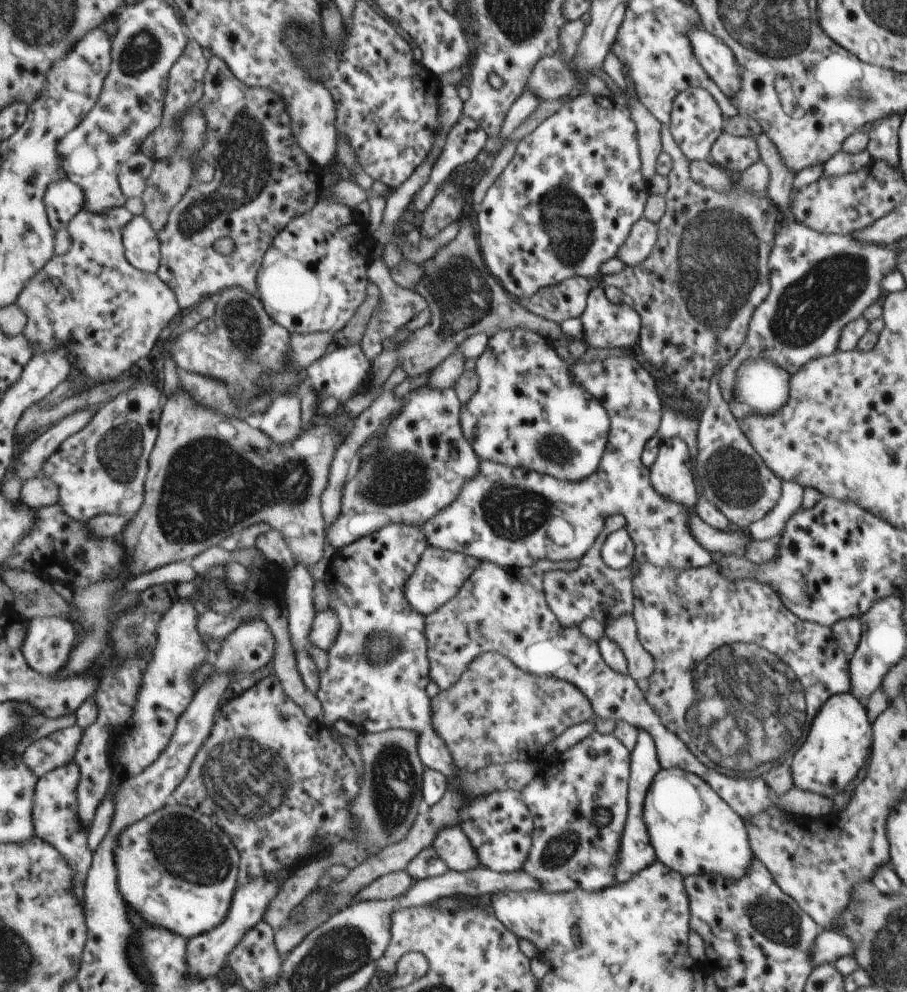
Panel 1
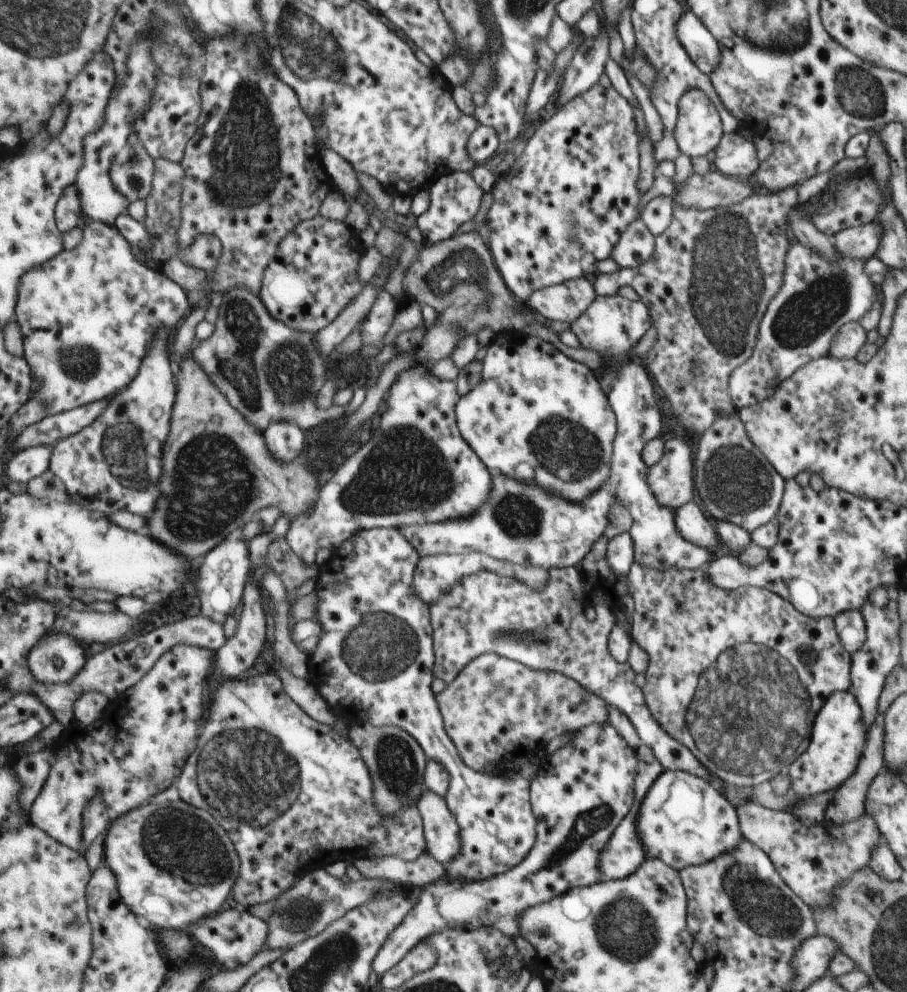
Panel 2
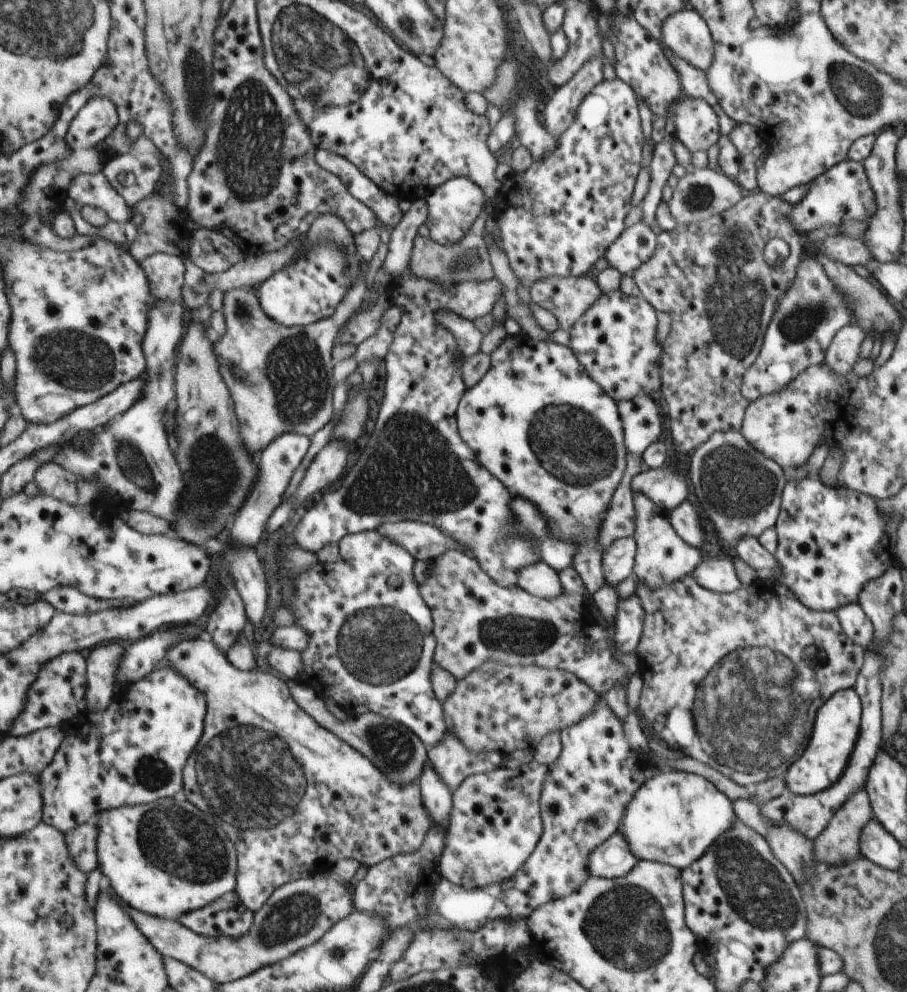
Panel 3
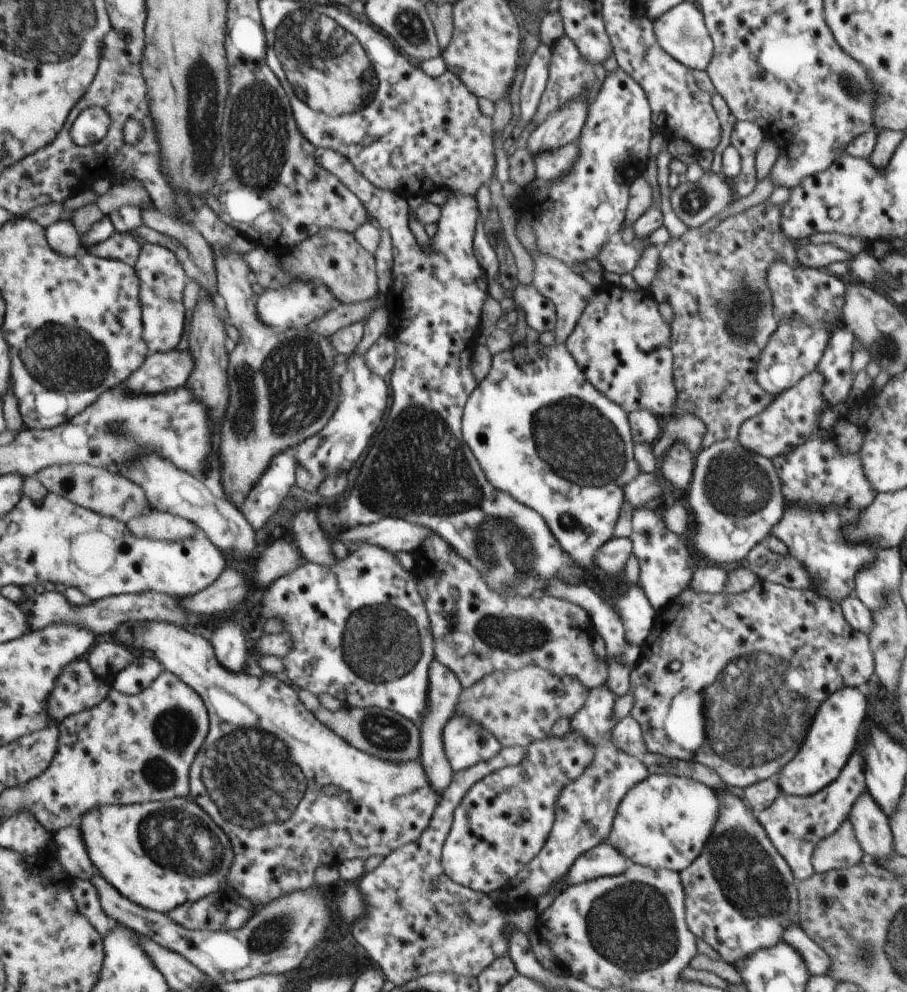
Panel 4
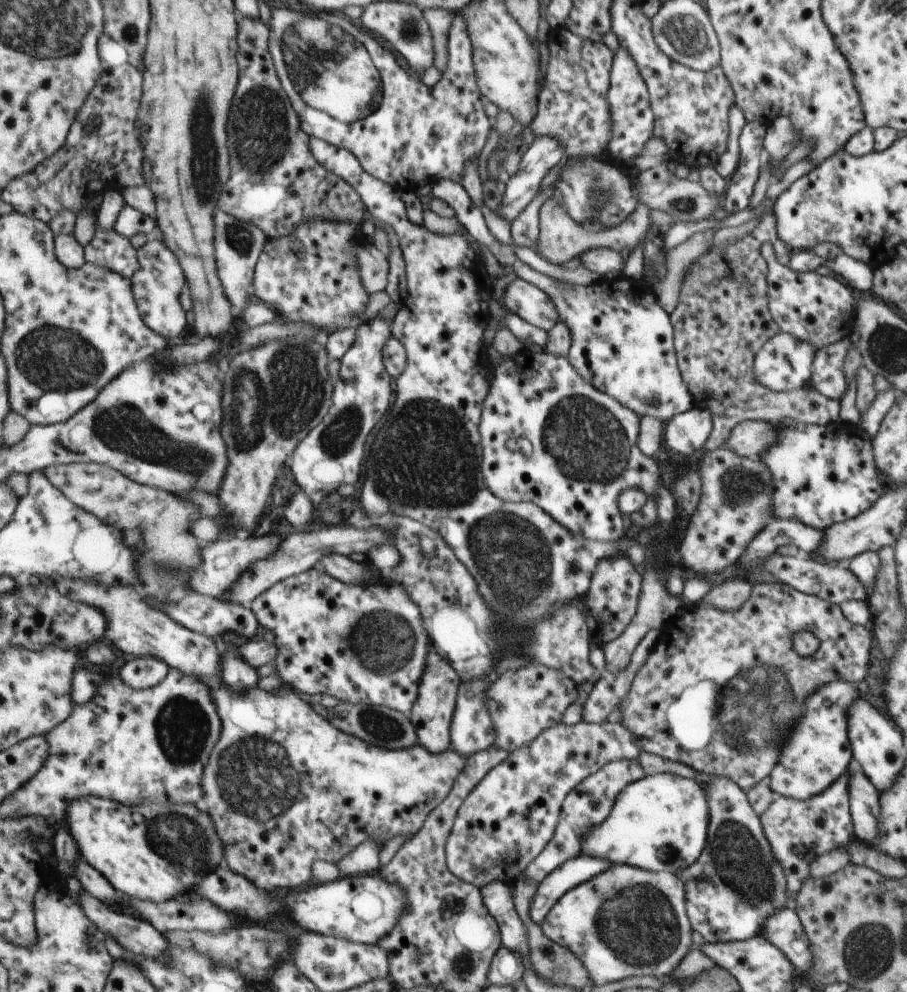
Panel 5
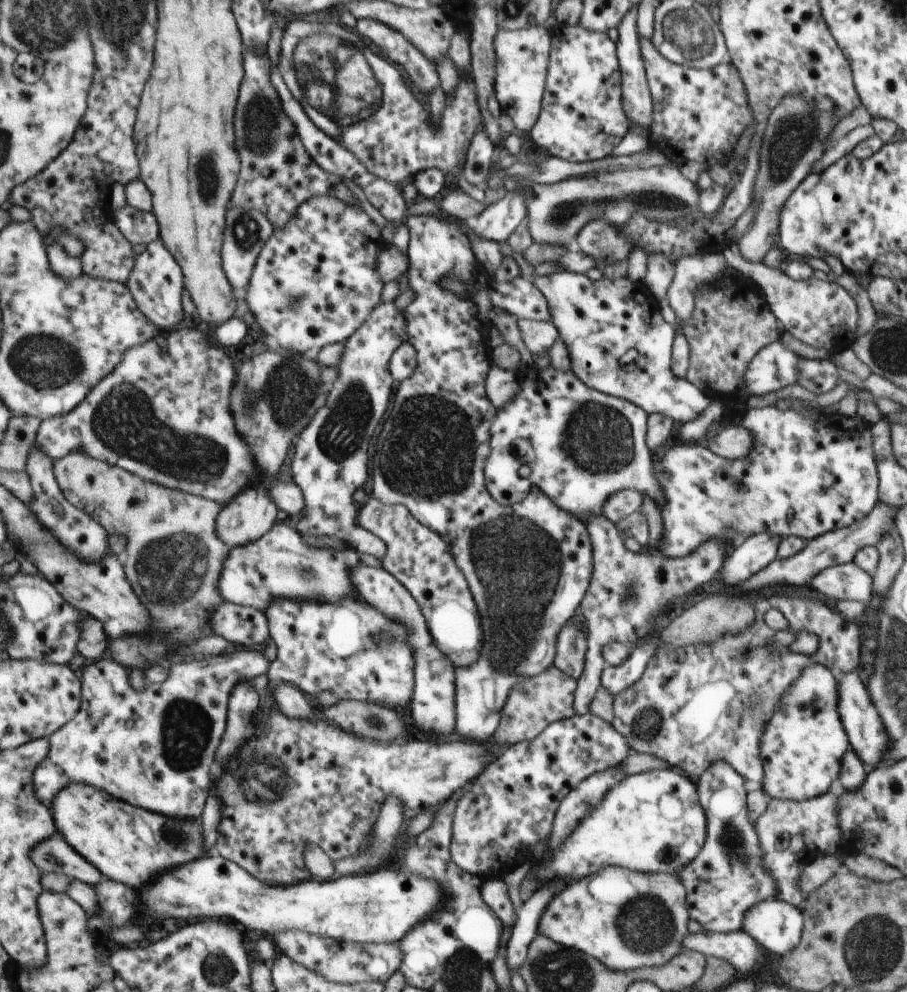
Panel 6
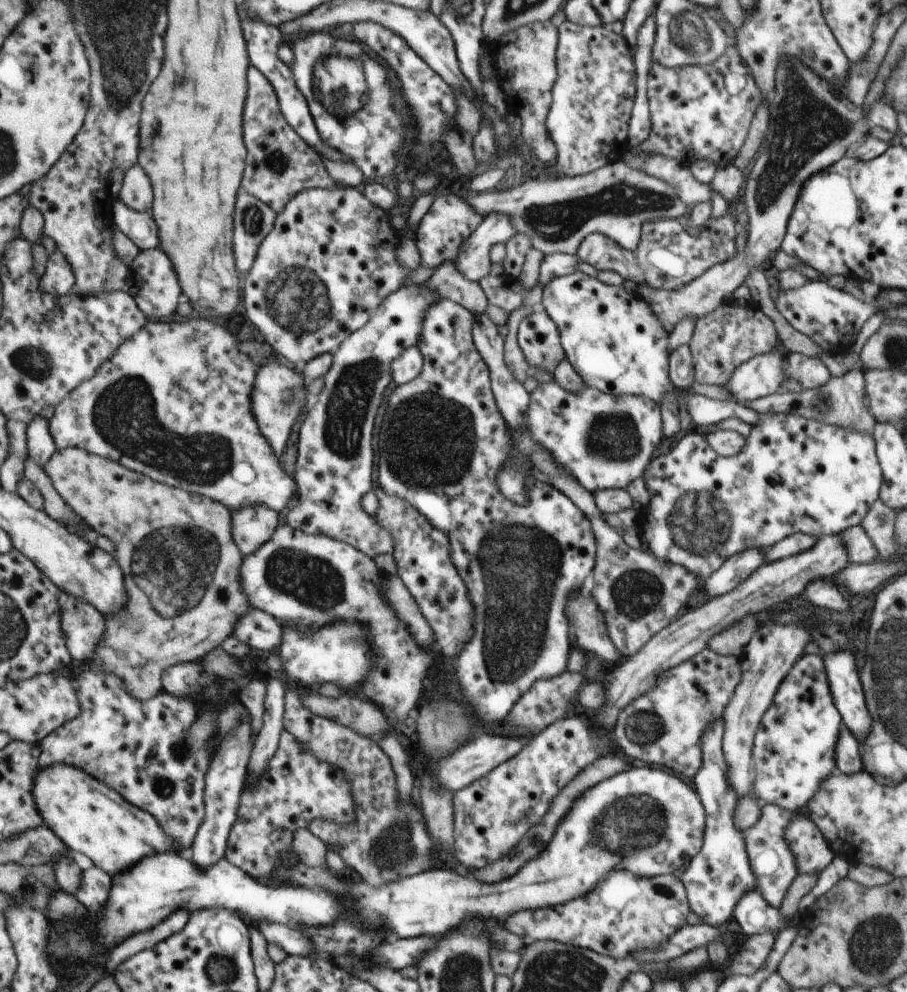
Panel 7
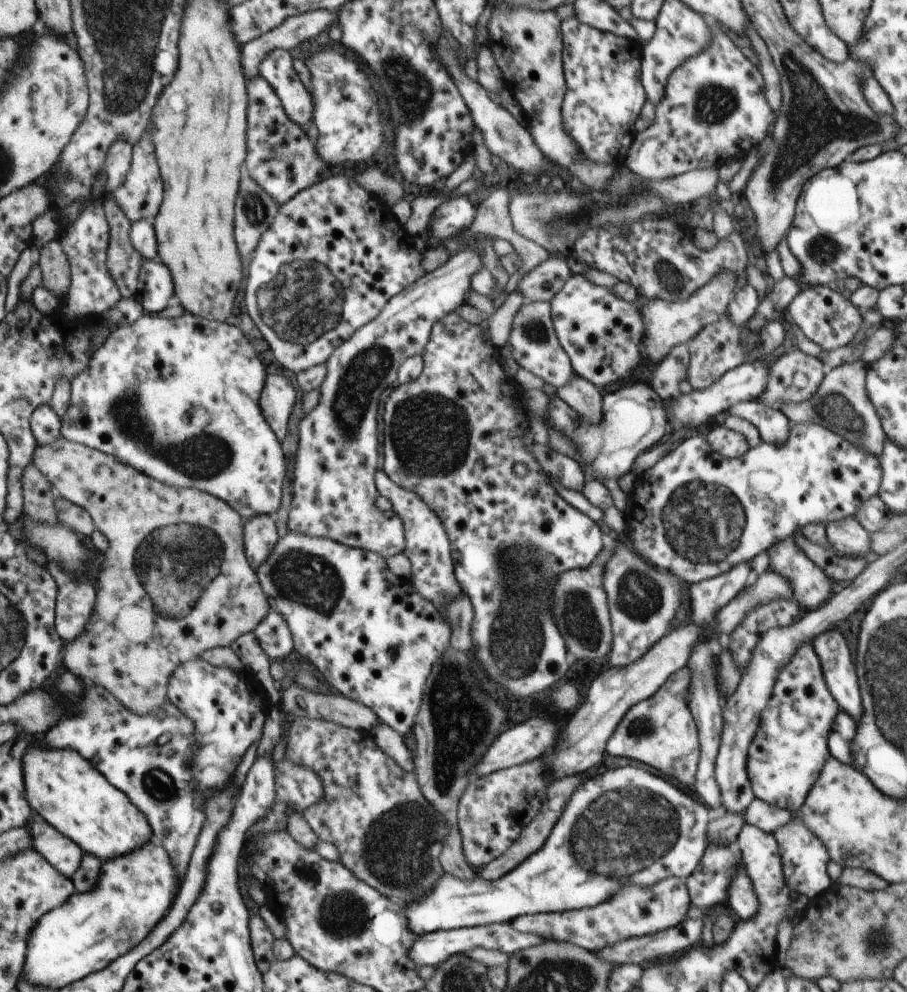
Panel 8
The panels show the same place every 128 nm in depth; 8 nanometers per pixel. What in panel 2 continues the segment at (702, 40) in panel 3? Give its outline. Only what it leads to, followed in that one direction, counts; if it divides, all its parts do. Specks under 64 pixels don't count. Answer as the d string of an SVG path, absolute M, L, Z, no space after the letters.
M692 11L680 18L677 34L681 45L694 54L693 61L698 62L698 66L702 66L709 75L718 66L721 57L721 48L714 35Z

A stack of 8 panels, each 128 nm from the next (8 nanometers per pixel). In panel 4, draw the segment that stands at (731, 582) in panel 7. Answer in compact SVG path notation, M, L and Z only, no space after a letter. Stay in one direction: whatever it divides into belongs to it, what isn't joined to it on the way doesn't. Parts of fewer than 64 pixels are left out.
M790 505L785 514L772 530L772 536L778 537L788 547L788 552L799 560L811 574L816 591L821 597L841 602L856 590L856 576L866 565L876 561L878 548L874 543L854 543L845 534L846 528L856 525L860 510L850 507L828 507L822 512L810 511L805 507Z

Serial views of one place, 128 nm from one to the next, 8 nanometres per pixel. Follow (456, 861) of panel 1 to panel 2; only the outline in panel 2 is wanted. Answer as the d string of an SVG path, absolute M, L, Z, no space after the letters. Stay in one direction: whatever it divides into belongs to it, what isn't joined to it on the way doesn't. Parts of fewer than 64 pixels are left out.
M428 788L416 805L424 819L424 831L428 839L426 852L445 866L462 852L462 838L456 816L449 809L445 797Z

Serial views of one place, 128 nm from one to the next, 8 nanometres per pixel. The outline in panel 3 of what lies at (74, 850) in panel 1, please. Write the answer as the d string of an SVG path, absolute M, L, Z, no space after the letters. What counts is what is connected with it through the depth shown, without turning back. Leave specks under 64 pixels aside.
M170 663L156 669L148 677L144 677L141 681L132 683L125 693L120 693L116 700L105 711L88 711L82 713L76 718L65 721L62 726L66 731L66 738L62 748L58 751L54 762L41 774L41 783L43 784L44 797L44 822L51 824L53 827L59 828L66 834L72 832L78 826L85 826L90 821L94 821L98 815L108 809L120 809L123 806L141 805L144 803L153 803L167 799L174 798L178 792L185 790L184 784L184 768L190 760L190 756L194 754L194 750L198 748L200 740L205 736L207 712L209 711L209 700L207 694L201 690L190 679L182 674L178 674Z

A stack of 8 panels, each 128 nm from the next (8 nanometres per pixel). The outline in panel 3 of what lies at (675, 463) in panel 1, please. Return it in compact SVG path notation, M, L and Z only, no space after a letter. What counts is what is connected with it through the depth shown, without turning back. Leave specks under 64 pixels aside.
M676 466L645 468L631 480L634 493L642 493L666 510L674 510L687 500L688 486Z

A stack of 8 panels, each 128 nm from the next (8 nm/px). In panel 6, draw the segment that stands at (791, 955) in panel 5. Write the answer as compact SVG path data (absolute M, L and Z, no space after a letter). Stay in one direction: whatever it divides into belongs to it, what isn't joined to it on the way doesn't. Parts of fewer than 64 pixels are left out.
M770 898L748 910L744 930L768 952L781 957L800 942L803 923L800 907Z

